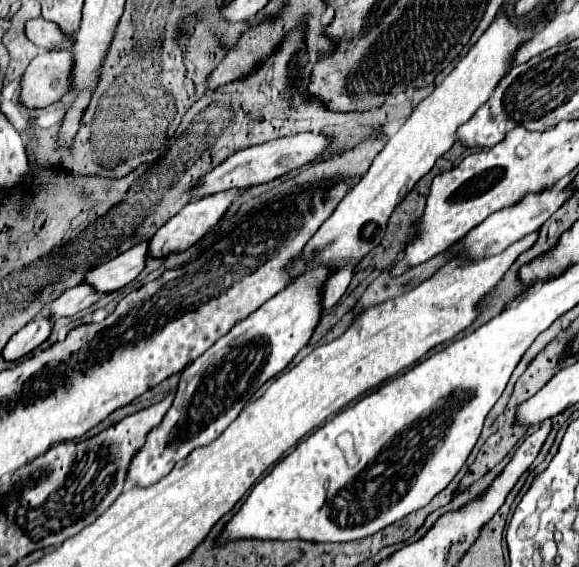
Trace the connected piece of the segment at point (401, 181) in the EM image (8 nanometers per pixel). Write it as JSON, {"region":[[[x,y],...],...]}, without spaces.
{"region":[[[497,16],[493,24],[485,30],[485,34],[477,40],[477,44],[457,60],[453,72],[435,88],[431,96],[427,96],[405,120],[405,124],[393,134],[385,148],[377,154],[369,170],[363,174],[363,178],[347,192],[347,196],[337,204],[335,212],[321,224],[319,232],[307,242],[307,246],[297,254],[291,264],[285,268],[287,274],[301,270],[305,264],[305,270],[299,276],[289,278],[289,284],[295,284],[297,278],[305,276],[313,268],[325,266],[331,270],[329,278],[321,292],[321,302],[324,309],[330,309],[339,302],[353,278],[353,272],[361,258],[369,254],[385,236],[389,216],[397,208],[399,202],[405,200],[405,196],[411,192],[411,188],[423,178],[435,164],[437,158],[441,158],[455,142],[455,130],[465,124],[485,100],[493,94],[497,82],[505,76],[509,70],[509,58],[517,50],[521,42],[531,38],[533,26],[515,26],[505,16]]]}

